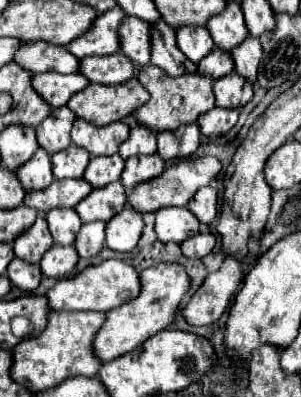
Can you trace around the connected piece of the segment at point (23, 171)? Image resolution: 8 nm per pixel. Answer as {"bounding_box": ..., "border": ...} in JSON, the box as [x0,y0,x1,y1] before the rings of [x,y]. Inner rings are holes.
{"bounding_box":[16,149,54,191],"border":[[[38,149],[30,161],[26,161],[18,171],[16,171],[22,187],[26,191],[32,189],[44,189],[54,181],[52,175],[52,165],[50,165],[50,155],[46,155],[46,151]]]}

